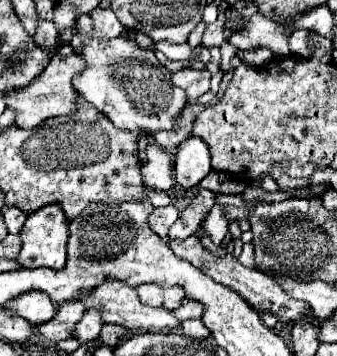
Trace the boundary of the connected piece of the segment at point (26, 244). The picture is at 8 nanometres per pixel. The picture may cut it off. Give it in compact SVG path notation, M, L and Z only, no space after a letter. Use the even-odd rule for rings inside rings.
M57 204L51 206L43 206L37 212L31 212L27 222L23 224L21 232L21 252L19 252L19 264L23 268L53 268L53 270L61 270L67 258L67 236L69 236L69 222L63 214L63 210Z

